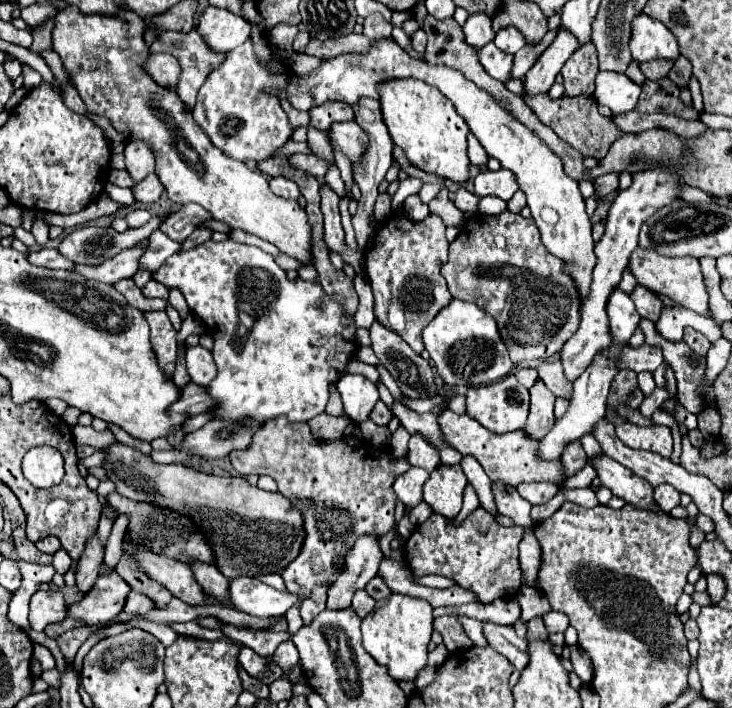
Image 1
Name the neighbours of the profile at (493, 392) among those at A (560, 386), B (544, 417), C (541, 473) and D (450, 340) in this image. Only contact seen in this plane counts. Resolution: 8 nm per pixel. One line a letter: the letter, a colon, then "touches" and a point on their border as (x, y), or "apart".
A: apart
B: touches (527, 410)
C: touches (488, 429)
D: touches (488, 383)

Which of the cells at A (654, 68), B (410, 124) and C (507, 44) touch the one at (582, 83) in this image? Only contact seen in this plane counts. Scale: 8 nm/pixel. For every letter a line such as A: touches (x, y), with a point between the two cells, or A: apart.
A: apart
B: apart
C: apart

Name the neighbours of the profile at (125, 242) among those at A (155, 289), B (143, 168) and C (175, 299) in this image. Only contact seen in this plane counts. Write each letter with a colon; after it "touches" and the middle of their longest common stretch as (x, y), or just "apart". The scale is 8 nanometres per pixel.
A: apart
B: apart
C: apart

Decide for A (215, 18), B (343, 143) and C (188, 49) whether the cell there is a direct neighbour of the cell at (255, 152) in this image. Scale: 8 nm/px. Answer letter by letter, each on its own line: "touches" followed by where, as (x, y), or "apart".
A: touches (237, 46)
B: apart
C: touches (205, 80)

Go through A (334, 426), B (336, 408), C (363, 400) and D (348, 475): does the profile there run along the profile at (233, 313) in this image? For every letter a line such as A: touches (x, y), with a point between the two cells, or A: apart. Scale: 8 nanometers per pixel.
A: touches (316, 415)
B: touches (328, 396)
C: touches (340, 377)
D: touches (287, 419)

